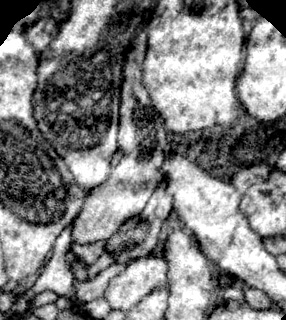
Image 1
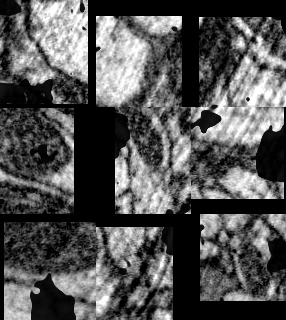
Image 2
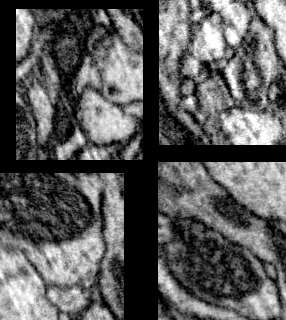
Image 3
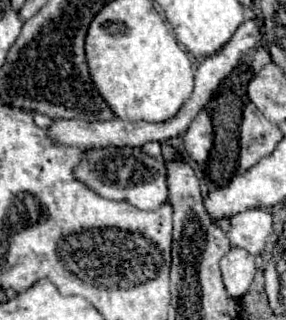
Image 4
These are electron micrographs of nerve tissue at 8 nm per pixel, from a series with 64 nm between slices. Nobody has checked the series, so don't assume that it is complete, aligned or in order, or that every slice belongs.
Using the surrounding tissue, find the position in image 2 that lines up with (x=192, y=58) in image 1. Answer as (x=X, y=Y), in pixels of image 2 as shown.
(x=82, y=22)

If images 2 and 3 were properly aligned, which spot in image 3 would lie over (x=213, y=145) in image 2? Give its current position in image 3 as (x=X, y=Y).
(x=91, y=145)

